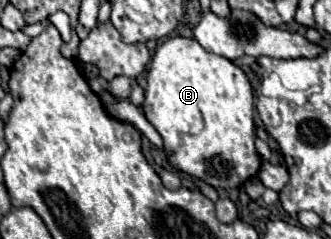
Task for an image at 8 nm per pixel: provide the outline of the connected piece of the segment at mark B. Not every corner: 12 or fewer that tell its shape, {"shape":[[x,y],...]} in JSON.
{"shape":[[174,37],[142,113],[176,171],[234,189],[262,165],[250,81]]}

